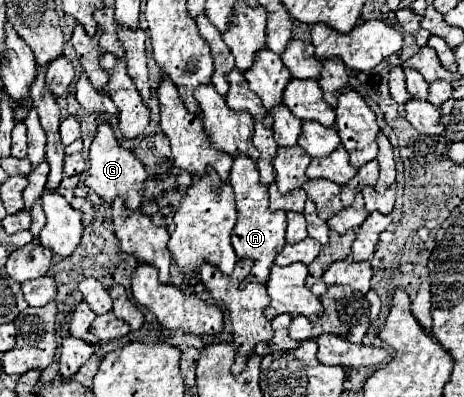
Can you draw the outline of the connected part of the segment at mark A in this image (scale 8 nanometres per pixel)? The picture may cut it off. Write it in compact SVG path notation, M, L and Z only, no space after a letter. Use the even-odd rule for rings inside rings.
M237 155L233 159L229 181L235 189L235 203L237 203L237 225L235 225L233 235L231 235L235 253L237 253L239 259L253 259L253 269L251 269L251 275L249 275L247 281L265 283L277 253L287 243L285 241L287 215L285 215L285 211L269 211L267 185L263 185L259 181L255 161L249 159L247 155Z

